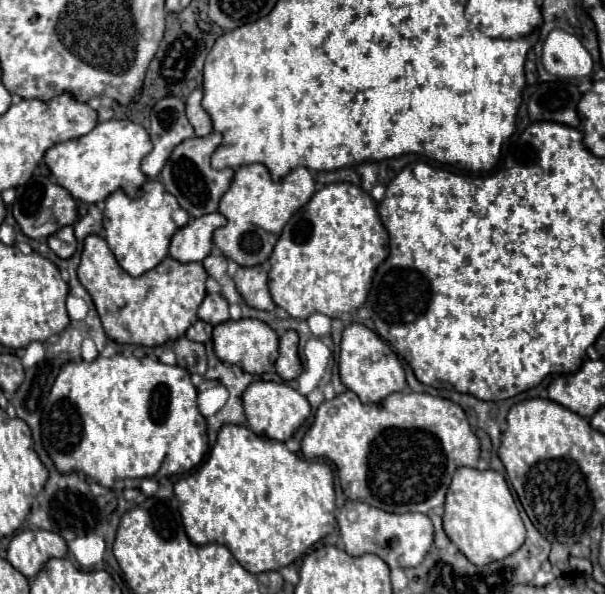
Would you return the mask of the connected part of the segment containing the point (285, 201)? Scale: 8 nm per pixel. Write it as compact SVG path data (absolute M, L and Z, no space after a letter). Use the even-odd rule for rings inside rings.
M243 165L235 171L235 179L219 203L219 213L227 219L227 225L213 233L213 243L219 243L219 251L241 267L265 265L285 223L313 197L313 193L315 181L305 167L295 169L281 183L275 183L265 165Z

